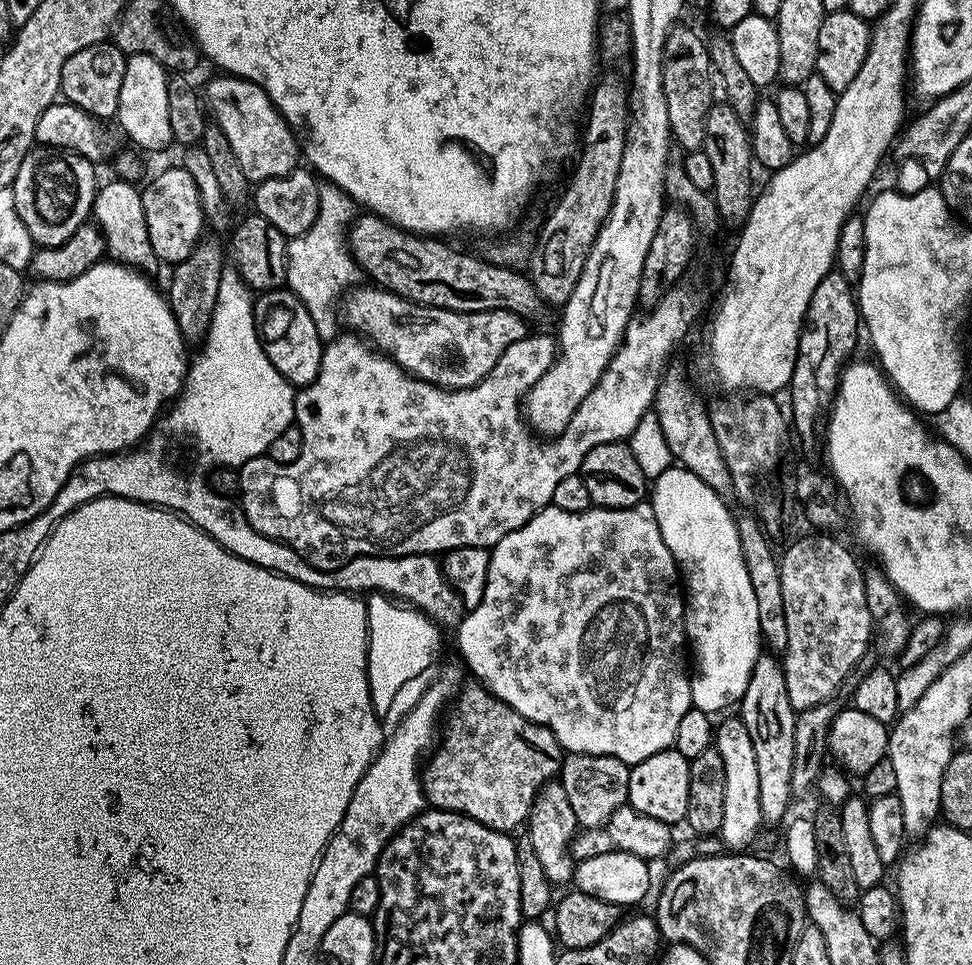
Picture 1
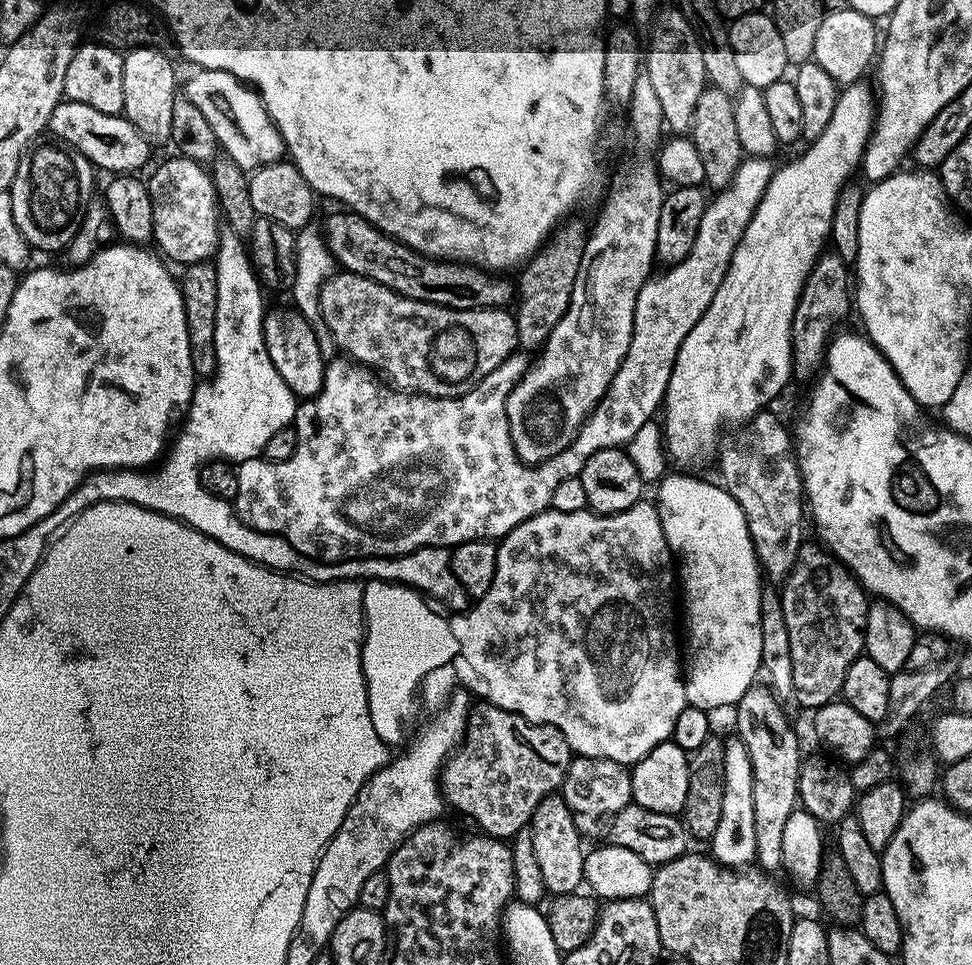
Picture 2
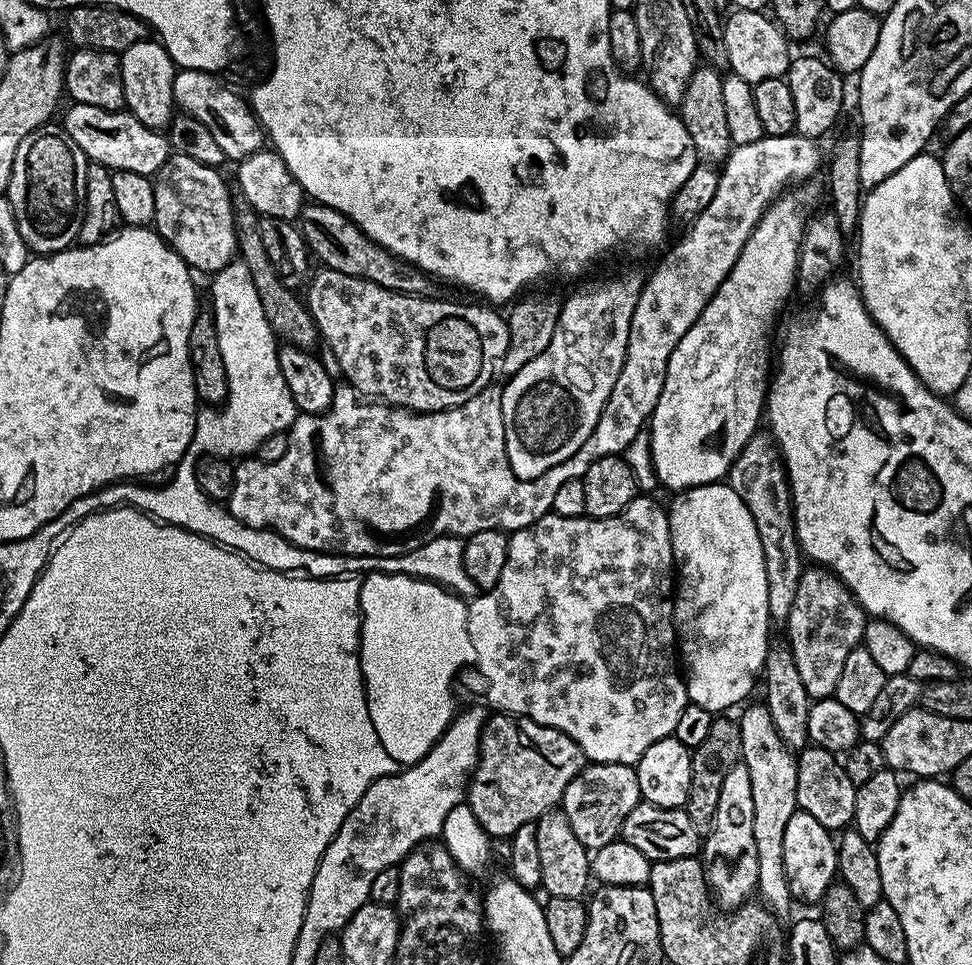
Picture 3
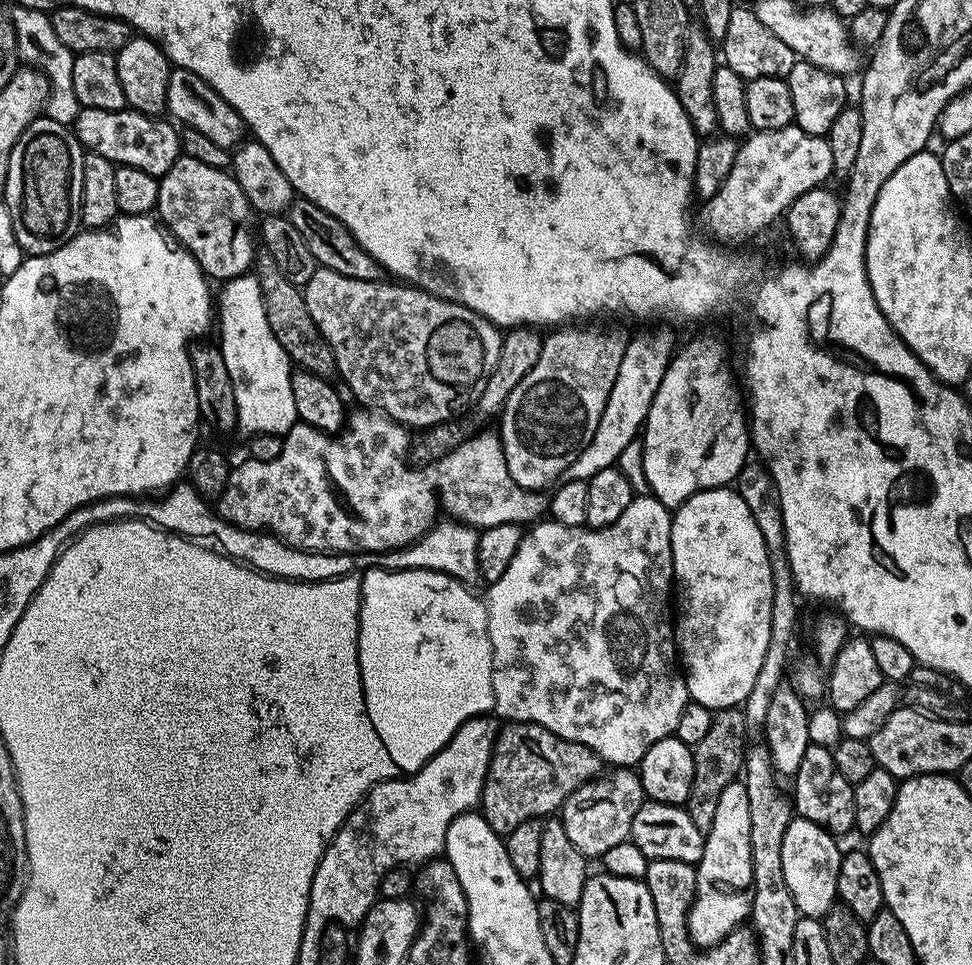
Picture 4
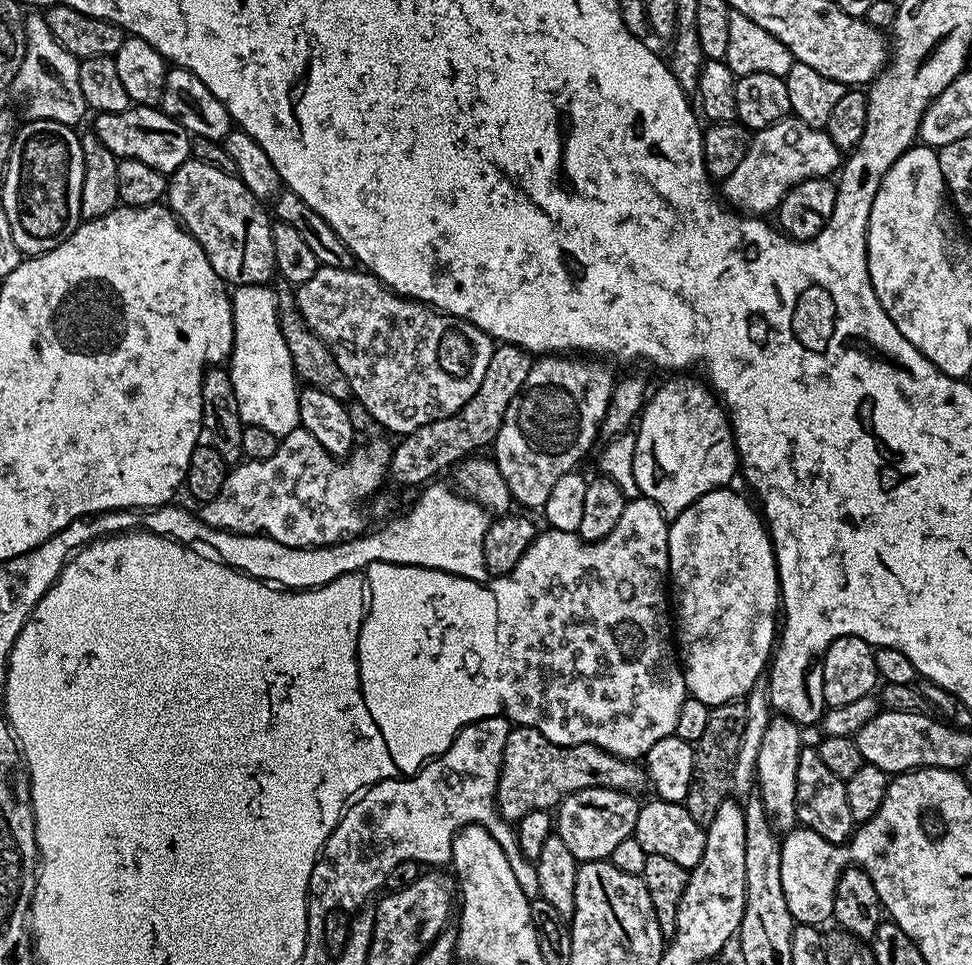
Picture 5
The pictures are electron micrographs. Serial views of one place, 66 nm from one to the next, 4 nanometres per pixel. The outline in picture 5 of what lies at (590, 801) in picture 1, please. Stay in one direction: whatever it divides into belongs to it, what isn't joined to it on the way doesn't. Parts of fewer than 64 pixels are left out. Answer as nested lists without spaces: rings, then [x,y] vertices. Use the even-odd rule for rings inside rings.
[[[587,788],[567,796],[554,816],[554,832],[566,842],[577,862],[609,859],[618,842],[635,833],[641,801],[633,793],[609,788]]]

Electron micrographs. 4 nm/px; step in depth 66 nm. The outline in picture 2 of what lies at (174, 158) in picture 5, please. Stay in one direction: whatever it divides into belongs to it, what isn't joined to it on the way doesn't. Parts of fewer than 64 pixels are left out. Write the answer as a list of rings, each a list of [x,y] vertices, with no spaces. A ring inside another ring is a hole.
[[[70,99],[61,100],[50,114],[47,126],[61,145],[78,150],[88,159],[93,169],[105,168],[108,174],[136,174],[140,167],[151,158],[153,145],[139,132],[124,115],[102,114],[102,110],[94,110],[94,106],[85,106],[82,102]]]

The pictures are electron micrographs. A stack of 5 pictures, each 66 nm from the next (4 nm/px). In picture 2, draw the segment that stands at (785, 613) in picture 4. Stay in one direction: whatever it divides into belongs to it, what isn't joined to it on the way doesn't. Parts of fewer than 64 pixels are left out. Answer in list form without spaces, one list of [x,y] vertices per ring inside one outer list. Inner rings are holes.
[[[765,410],[757,414],[753,420],[748,421],[747,424],[741,424],[735,430],[729,431],[727,435],[721,439],[718,445],[718,461],[720,460],[720,477],[719,483],[731,494],[734,502],[738,502],[738,506],[742,506],[742,514],[748,523],[750,530],[750,538],[752,545],[756,551],[756,559],[760,561],[760,568],[763,575],[766,577],[767,583],[772,586],[783,585],[787,580],[789,574],[792,572],[792,567],[796,561],[796,555],[800,552],[801,544],[805,543],[806,536],[804,536],[804,520],[806,524],[806,497],[804,495],[804,479],[800,476],[800,464],[796,461],[796,453],[794,451],[794,436],[788,428],[779,420],[778,417],[772,413],[772,410]]]

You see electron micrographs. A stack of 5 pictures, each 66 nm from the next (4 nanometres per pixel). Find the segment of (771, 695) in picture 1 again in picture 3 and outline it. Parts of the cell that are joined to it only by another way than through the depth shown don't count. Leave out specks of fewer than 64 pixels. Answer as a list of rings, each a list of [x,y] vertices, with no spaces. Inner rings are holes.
[[[749,703],[738,716],[740,721],[740,759],[750,774],[750,791],[754,794],[754,847],[758,849],[758,882],[756,892],[759,899],[773,913],[787,910],[794,899],[783,869],[783,838],[790,816],[797,812],[796,795],[798,774],[797,757],[793,749],[778,738],[774,718],[770,718],[763,703]],[[749,707],[749,708],[748,708]],[[748,708],[748,709],[747,709]],[[761,896],[761,897],[760,897]]]

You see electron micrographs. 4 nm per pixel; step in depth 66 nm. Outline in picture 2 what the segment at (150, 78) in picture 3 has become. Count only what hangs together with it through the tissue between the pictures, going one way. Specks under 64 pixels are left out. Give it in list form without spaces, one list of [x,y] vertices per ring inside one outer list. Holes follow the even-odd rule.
[[[133,48],[123,53],[124,65],[122,66],[122,74],[124,75],[126,98],[124,99],[122,115],[124,115],[125,118],[147,138],[149,144],[153,146],[159,146],[159,144],[167,145],[170,141],[170,124],[173,117],[173,105],[178,95],[178,84],[176,88],[176,68],[172,65],[172,60],[166,53],[167,51],[158,48]]]

